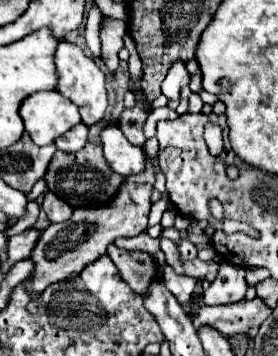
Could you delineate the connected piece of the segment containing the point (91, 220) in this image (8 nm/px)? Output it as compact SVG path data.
M145 155L145 163L147 163L145 171L137 173L135 177L127 177L111 201L99 207L75 207L71 219L57 223L57 225L49 225L41 233L31 253L31 259L35 261L35 269L33 269L33 281L27 285L29 293L41 293L47 285L55 281L73 279L85 265L105 255L107 247L115 239L133 237L147 229L151 193L155 189L157 177L155 177L155 161L149 155Z

